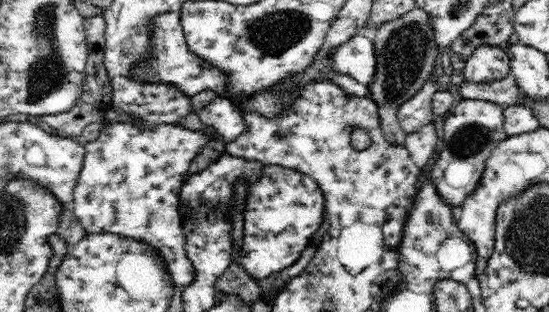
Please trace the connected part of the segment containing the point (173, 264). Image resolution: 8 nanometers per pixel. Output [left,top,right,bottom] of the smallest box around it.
[66,122,213,287]

